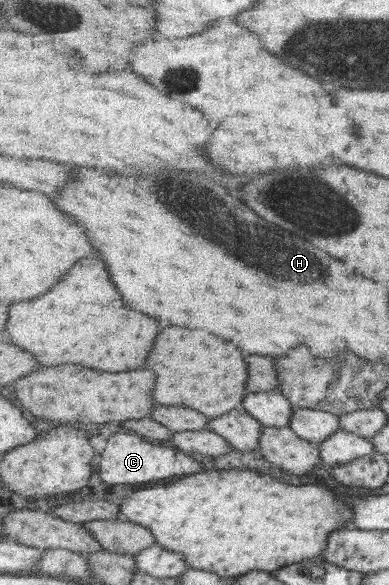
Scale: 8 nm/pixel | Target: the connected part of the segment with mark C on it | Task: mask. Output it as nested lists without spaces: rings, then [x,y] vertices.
[[[117,433],[115,438],[109,440],[109,446],[104,449],[100,459],[99,474],[102,482],[107,484],[145,484],[145,482],[153,482],[153,480],[167,480],[171,476],[183,476],[183,474],[193,474],[195,472],[201,472],[201,470],[209,470],[209,467],[201,466],[204,462],[199,462],[195,457],[185,451],[181,451],[176,447],[163,447],[150,444],[143,440],[143,436],[135,433]]]

